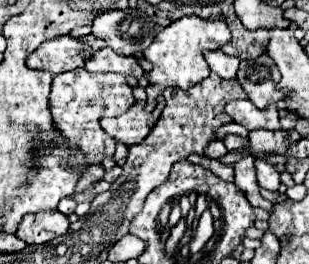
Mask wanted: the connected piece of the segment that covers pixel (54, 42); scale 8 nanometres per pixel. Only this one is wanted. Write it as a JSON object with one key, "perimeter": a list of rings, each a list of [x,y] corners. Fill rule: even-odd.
{"perimeter":[[[62,35],[58,39],[50,39],[42,43],[34,53],[30,53],[28,67],[30,69],[44,69],[52,75],[84,67],[84,61],[92,55],[92,47],[74,39],[70,35]]]}

